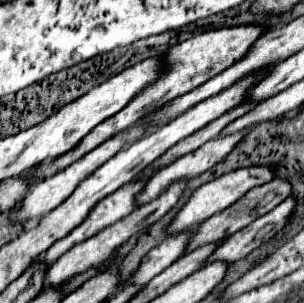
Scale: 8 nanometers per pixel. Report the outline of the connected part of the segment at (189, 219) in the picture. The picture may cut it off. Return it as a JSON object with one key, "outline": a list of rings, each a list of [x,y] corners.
{"outline":[[[251,166],[251,168],[241,168],[241,170],[235,170],[235,172],[229,172],[229,174],[225,174],[225,176],[215,178],[213,182],[203,184],[201,188],[197,188],[197,190],[193,192],[193,196],[189,198],[189,202],[179,210],[179,214],[175,216],[175,220],[167,226],[167,232],[169,232],[169,234],[177,234],[179,230],[191,230],[191,228],[195,228],[197,224],[205,222],[205,220],[211,218],[213,214],[217,214],[217,212],[225,210],[227,206],[235,204],[235,202],[237,202],[245,192],[249,192],[251,188],[261,186],[261,184],[273,180],[273,178],[275,178],[275,170],[273,170],[271,166]]]}

